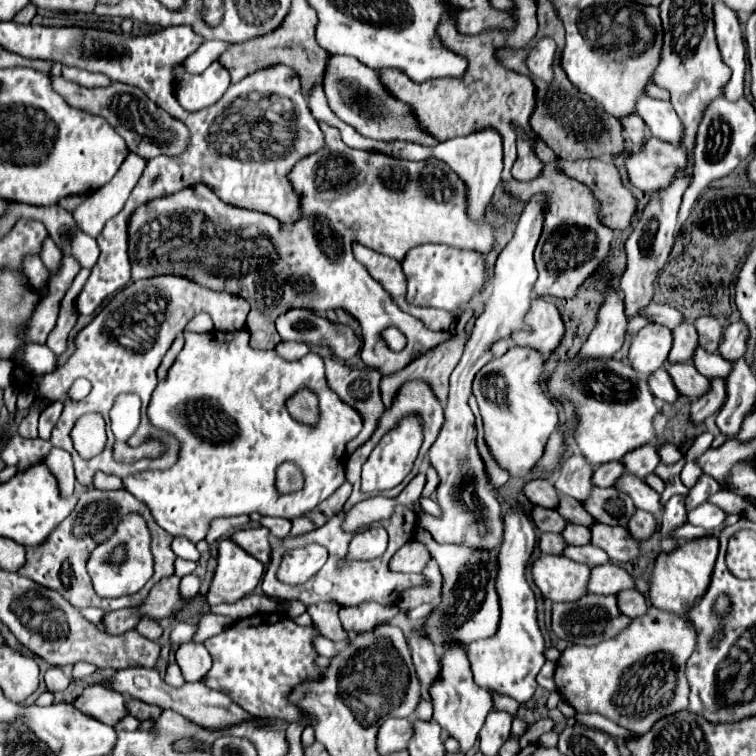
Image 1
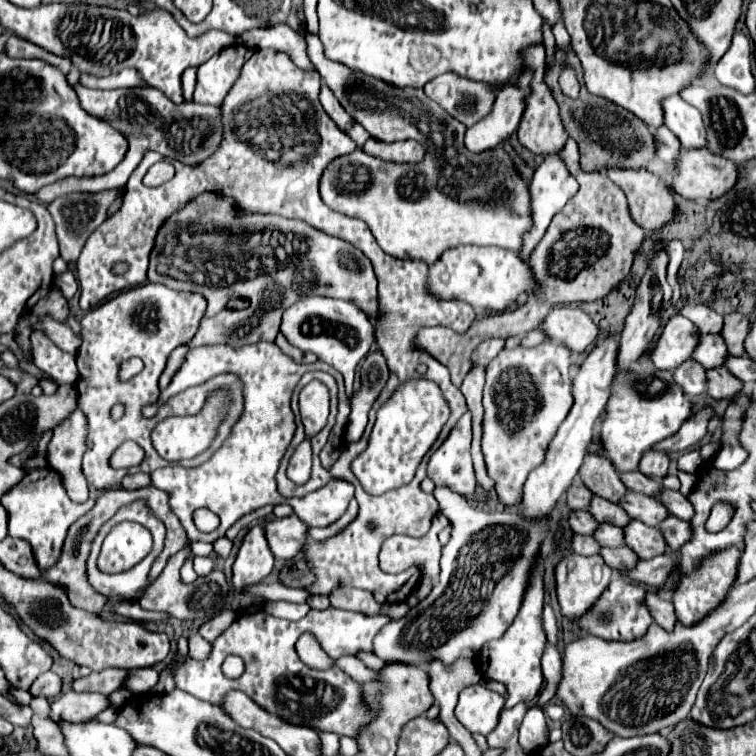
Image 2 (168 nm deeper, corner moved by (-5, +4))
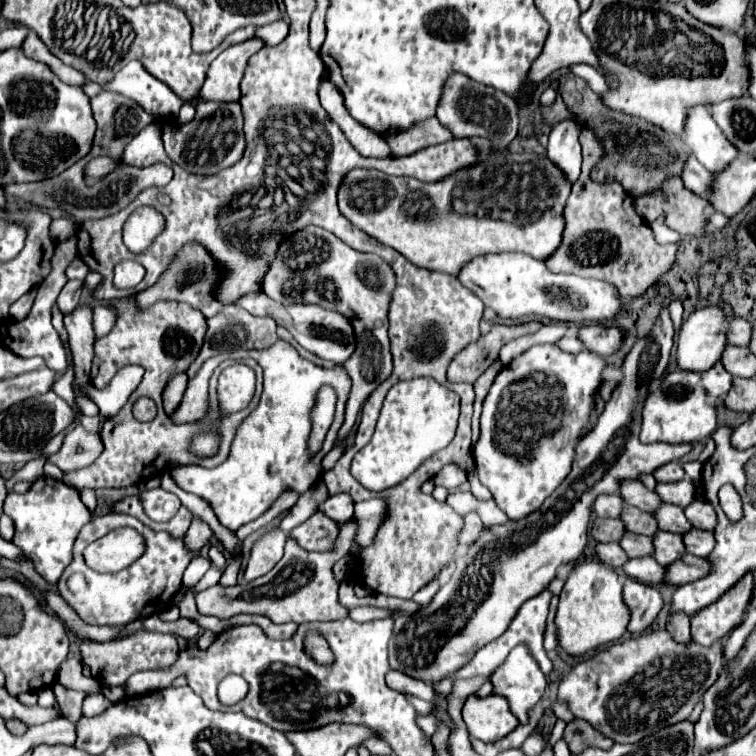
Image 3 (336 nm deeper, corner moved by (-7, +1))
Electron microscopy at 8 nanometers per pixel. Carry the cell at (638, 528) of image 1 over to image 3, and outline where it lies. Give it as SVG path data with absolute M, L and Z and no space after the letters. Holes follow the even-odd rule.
M693 528L691 532L683 534L683 544L689 554L707 556L715 546L715 538L713 538L713 532L703 532L699 528Z

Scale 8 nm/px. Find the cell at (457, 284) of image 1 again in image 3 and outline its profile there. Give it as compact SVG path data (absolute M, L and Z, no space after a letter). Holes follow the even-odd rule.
M517 252L477 256L459 270L457 278L463 286L475 292L487 308L509 320L523 316L547 316L563 322L603 322L611 320L625 304L625 300L615 292L615 286L607 282L571 274L553 274L541 260Z

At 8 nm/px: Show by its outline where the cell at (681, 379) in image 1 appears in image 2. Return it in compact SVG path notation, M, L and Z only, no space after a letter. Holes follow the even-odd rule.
M717 367L709 369L709 395L713 399L725 399L725 397L735 397L743 391L743 381L737 379L729 369Z

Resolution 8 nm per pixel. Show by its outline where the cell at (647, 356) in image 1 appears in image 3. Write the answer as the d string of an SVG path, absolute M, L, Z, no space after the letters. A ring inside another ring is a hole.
M699 308L677 332L677 366L703 372L719 362L725 348L725 316L719 308Z

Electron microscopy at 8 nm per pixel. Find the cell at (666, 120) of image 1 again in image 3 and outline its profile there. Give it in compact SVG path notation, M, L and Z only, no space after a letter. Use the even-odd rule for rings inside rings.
M695 106L687 112L685 144L709 172L723 170L739 154L713 122L707 106Z

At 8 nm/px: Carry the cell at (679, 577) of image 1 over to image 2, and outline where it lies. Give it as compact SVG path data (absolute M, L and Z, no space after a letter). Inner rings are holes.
M733 547L733 549L725 549L725 553L717 553L717 557L713 557L713 561L709 561L709 565L701 565L701 569L693 569L693 573L687 573L681 577L675 593L673 593L673 605L675 605L675 613L677 619L685 625L697 625L701 619L705 619L713 609L717 609L729 589L733 587L735 579L737 579L737 567L739 567L739 559L741 559L741 549Z

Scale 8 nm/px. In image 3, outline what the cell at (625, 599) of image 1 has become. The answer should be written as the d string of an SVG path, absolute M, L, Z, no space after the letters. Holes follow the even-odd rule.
M671 612L667 616L667 632L675 642L691 642L689 634L689 616L685 612Z

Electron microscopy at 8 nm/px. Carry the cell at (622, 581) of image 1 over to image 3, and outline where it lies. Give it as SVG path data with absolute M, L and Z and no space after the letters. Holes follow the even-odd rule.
M683 554L675 564L669 564L665 568L665 572L667 572L667 576L665 576L667 584L683 586L687 582L703 578L709 572L709 562L705 558Z

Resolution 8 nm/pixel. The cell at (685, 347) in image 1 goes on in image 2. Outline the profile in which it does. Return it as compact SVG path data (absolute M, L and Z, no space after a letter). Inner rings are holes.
M701 335L701 345L697 345L697 353L693 353L693 359L701 361L707 369L713 367L723 367L729 357L727 345L723 337L713 337L713 335Z

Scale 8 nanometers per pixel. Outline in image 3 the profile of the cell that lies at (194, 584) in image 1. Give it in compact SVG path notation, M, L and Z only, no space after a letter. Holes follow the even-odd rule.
M197 556L191 560L191 564L187 566L185 574L183 574L183 584L185 586L193 586L195 582L201 580L201 576L211 568L211 560L205 556Z

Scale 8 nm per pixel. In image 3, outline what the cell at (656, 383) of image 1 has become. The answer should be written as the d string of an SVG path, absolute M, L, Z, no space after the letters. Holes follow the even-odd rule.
M719 364L719 366L721 368L717 368L717 370L709 368L707 372L699 372L703 388L707 388L709 398L723 398L731 388L733 376L723 368L723 364Z

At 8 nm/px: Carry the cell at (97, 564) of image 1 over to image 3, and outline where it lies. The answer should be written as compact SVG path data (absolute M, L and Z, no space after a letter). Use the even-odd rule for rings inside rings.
M129 514L95 516L95 520L91 520L87 526L81 528L81 532L75 540L75 560L67 566L67 572L63 572L63 576L59 578L59 594L79 614L79 618L83 622L99 624L99 626L103 626L103 624L127 624L127 622L145 618L153 610L159 612L159 610L167 608L169 600L181 588L181 576L183 576L187 564L195 556L197 554L189 554L185 550L183 540L171 538L167 532L155 532L149 526L143 526L143 522L139 522L137 518L133 518ZM119 526L131 526L131 528L139 530L147 540L147 552L135 564L131 564L129 568L125 568L117 574L97 574L97 572L93 572L89 566L85 566L81 548L87 548L99 536L105 536L105 532L111 532ZM75 572L83 574L85 582L87 582L85 590L81 590L81 592L71 592L71 588L69 588L69 578Z

